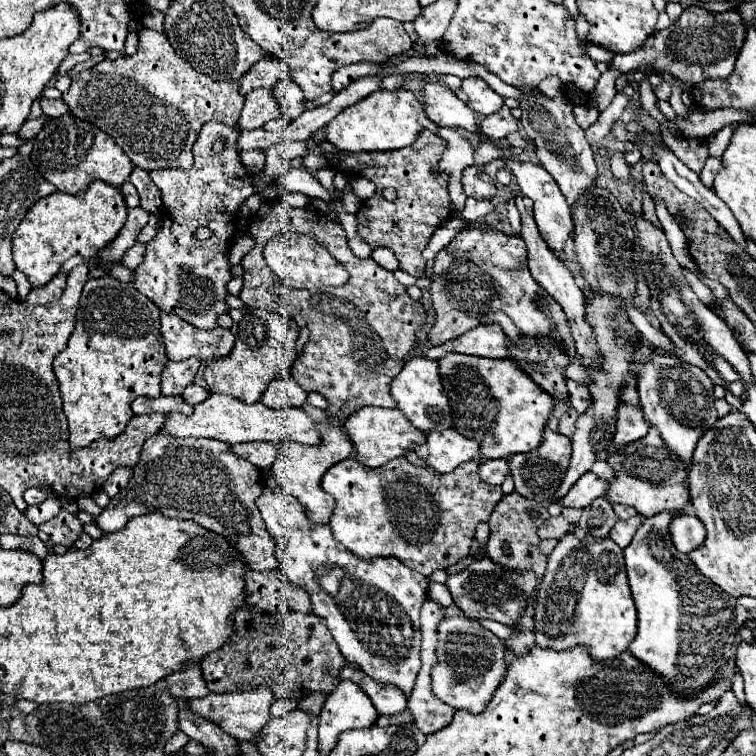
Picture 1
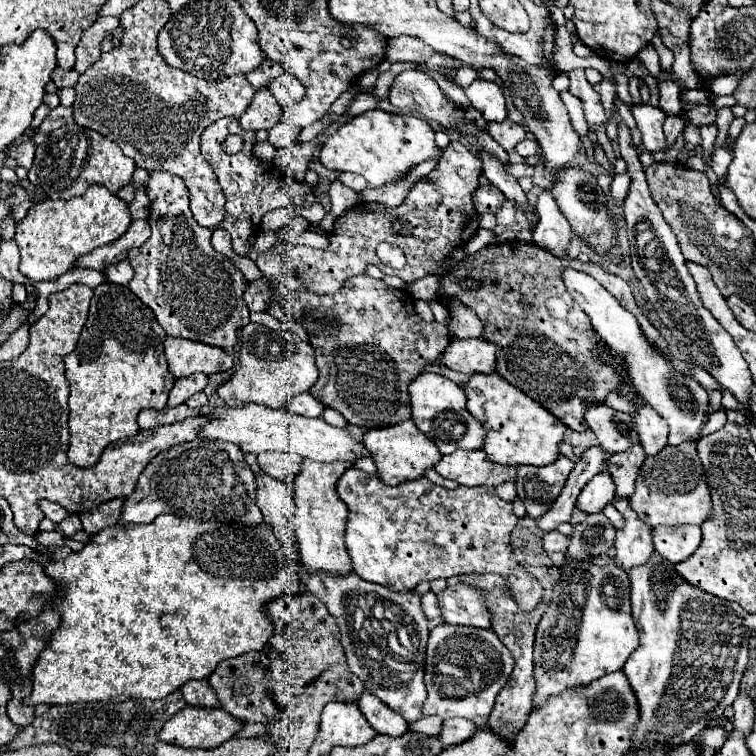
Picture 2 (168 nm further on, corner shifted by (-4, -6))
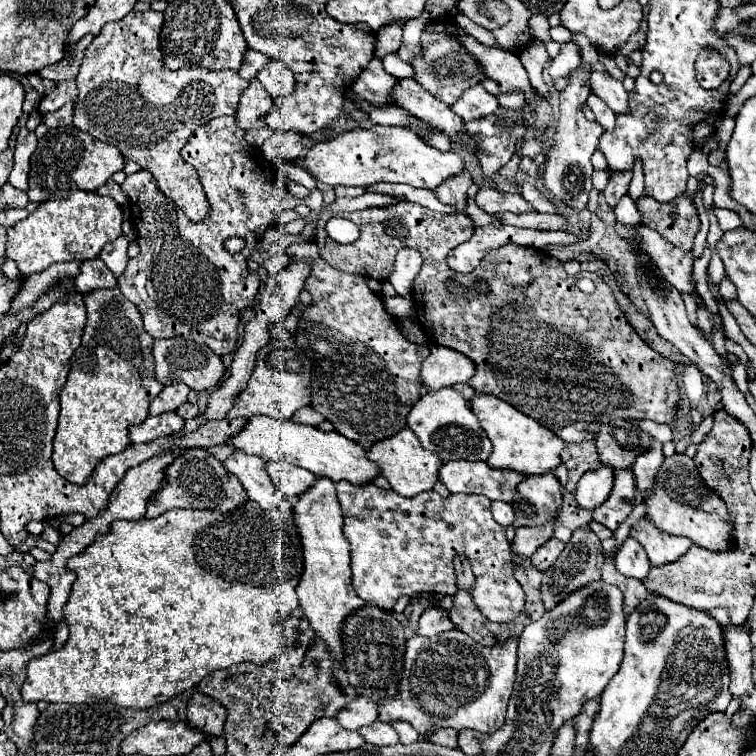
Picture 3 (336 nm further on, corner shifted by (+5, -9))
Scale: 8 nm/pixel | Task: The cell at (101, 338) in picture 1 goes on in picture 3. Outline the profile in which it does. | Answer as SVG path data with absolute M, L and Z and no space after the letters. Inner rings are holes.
M118 287L114 289L94 289L84 297L88 309L88 321L82 335L82 345L72 355L72 371L66 385L60 393L60 417L54 437L54 469L70 483L84 485L100 463L100 459L120 453L130 445L128 427L140 425L148 417L150 401L162 391L162 385L154 377L154 357L152 343L154 339L144 331L142 315L138 309L122 295Z

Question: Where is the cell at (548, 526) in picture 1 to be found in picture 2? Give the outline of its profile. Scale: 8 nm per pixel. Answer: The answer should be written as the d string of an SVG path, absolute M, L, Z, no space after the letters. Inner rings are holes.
M549 530L545 536L543 536L543 548L547 552L547 556L557 564L561 566L565 562L565 552L567 552L567 546L569 546L569 536L557 532L557 530Z

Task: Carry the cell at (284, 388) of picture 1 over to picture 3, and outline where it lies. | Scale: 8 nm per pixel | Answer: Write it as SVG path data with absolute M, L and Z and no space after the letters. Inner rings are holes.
M304 407L304 409L300 409L300 411L296 411L294 413L294 417L292 417L292 421L296 421L296 423L304 423L304 425L312 425L312 427L316 427L316 425L320 425L322 421L324 421L324 415L320 415L320 413L316 413L312 407Z

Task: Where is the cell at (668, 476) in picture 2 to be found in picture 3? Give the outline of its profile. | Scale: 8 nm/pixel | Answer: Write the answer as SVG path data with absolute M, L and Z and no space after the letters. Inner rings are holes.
M672 455L666 457L656 489L652 497L644 499L646 503L646 517L656 523L658 529L670 533L670 535L682 535L692 539L692 543L710 549L710 551L730 551L732 539L734 539L734 521L730 519L730 511L726 503L720 499L718 493L710 491L710 487L704 483L700 473L696 471L694 461L688 455Z

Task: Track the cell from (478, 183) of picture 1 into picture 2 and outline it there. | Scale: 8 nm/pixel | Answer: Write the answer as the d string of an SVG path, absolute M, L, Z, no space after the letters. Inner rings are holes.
M493 184L479 186L479 188L473 192L473 206L475 206L475 210L477 210L479 214L497 212L503 202L505 202L505 196L503 196L501 190L497 190Z

